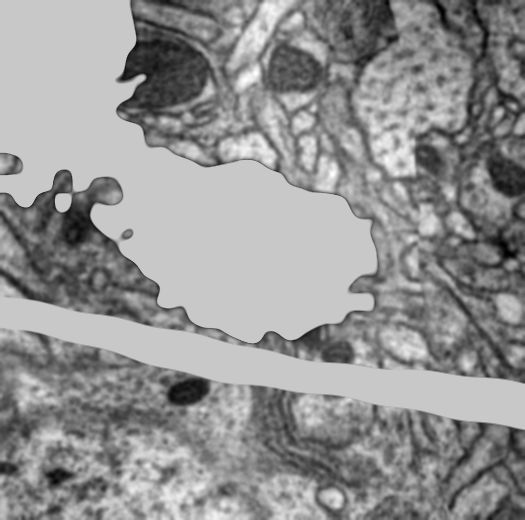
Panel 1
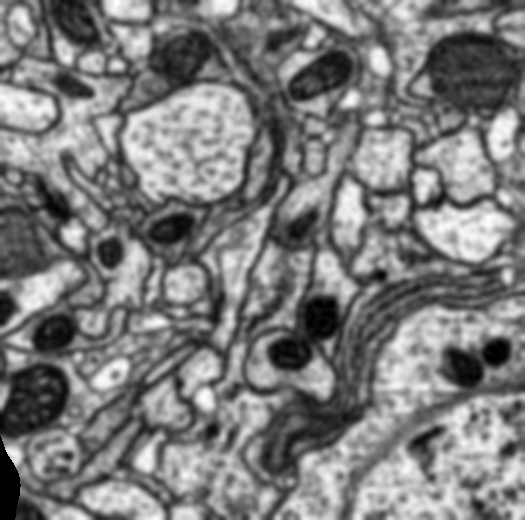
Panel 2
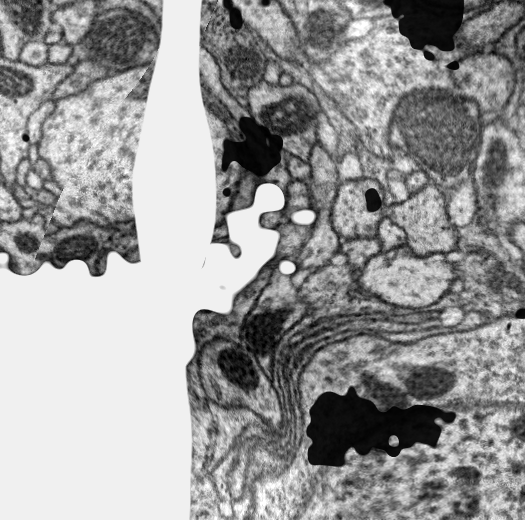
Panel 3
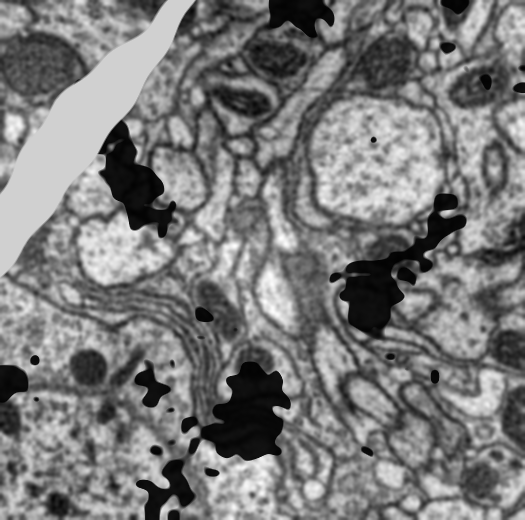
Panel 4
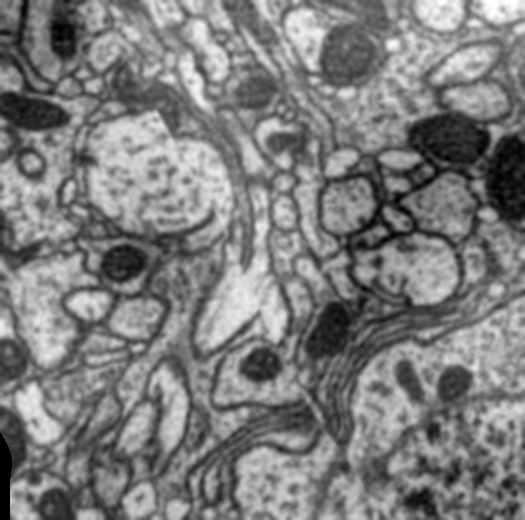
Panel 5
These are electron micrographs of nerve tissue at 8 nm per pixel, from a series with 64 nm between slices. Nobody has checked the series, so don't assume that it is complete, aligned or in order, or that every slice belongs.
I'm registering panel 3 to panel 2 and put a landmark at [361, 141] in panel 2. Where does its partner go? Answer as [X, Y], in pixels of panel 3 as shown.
[342, 195]

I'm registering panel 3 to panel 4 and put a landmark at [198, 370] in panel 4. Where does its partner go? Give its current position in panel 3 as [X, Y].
[291, 380]

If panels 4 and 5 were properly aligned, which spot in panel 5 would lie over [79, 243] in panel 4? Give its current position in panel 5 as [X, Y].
[460, 265]

